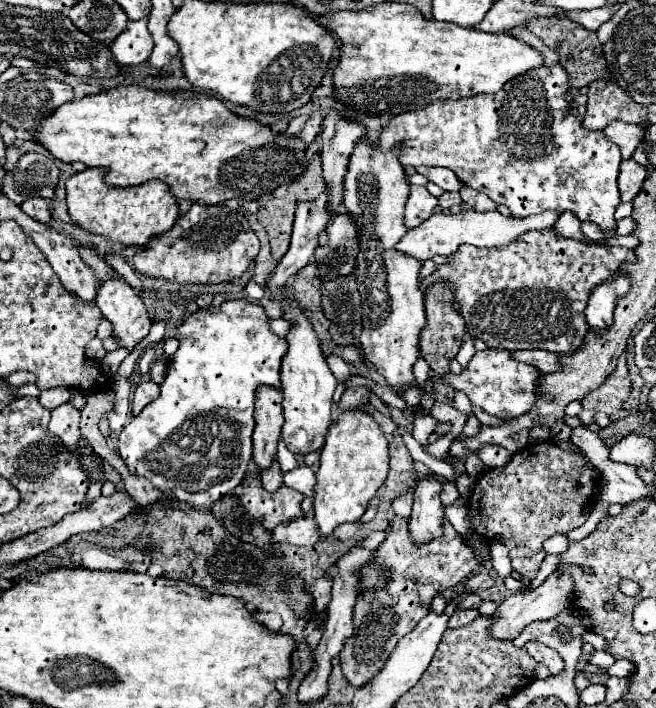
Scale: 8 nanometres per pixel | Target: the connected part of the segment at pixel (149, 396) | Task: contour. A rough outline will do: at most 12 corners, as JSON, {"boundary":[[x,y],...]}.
{"boundary":[[141,381],[135,389],[131,413],[143,407],[159,397],[159,385]]}

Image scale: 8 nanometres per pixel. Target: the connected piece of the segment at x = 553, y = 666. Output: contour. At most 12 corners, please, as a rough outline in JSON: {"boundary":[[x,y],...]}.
{"boundary":[[527,641],[525,649],[535,661],[547,665],[551,675],[563,671],[563,659],[551,647]]}

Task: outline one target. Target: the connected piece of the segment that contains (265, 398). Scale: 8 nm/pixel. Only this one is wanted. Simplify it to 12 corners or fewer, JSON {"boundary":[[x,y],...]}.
{"boundary":[[257,393],[253,463],[265,471],[277,457],[283,395]]}

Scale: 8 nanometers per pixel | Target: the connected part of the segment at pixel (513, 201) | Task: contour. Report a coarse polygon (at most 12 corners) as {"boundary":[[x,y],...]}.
{"boundary":[[567,71],[391,117],[379,149],[527,217],[617,227],[621,153]]}

